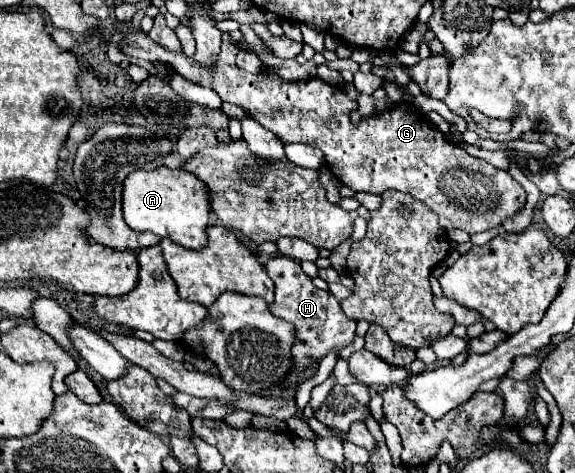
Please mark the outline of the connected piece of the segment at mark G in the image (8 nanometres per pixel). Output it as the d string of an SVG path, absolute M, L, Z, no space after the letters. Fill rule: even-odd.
M130 25L126 45L120 41L120 49L132 59L164 61L182 77L214 89L222 101L246 109L254 121L264 129L270 129L284 145L308 143L320 147L330 171L352 191L382 193L386 189L396 189L408 193L426 203L436 215L450 219L456 229L464 229L470 235L502 227L504 221L516 217L526 203L524 187L512 179L508 171L496 169L488 161L468 155L444 133L432 129L424 115L404 107L402 103L380 115L362 117L358 113L358 103L350 99L344 89L322 79L284 81L270 69L256 75L242 71L234 63L236 45L226 31L222 33L222 51L216 67L210 71L202 69L182 53L162 49L150 41L144 31L134 33Z

